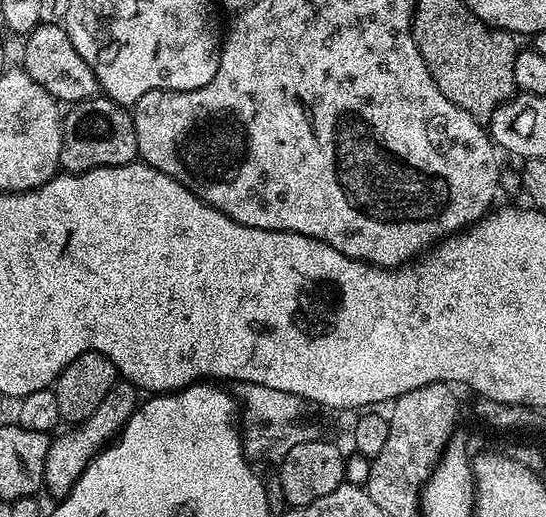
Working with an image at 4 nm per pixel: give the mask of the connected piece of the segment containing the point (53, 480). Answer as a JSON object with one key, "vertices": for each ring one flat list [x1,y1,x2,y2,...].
{"vertices":[[116,380,109,394,102,399,100,407,85,422,80,422,73,429,57,439,51,441,50,449,46,453,45,471,43,472,44,490,54,500,62,500,67,497,69,491,75,485,77,479,84,471,84,467,91,462,92,458,100,452,104,445,110,444,118,436,120,430,127,424,141,401,141,395,131,381]]}

